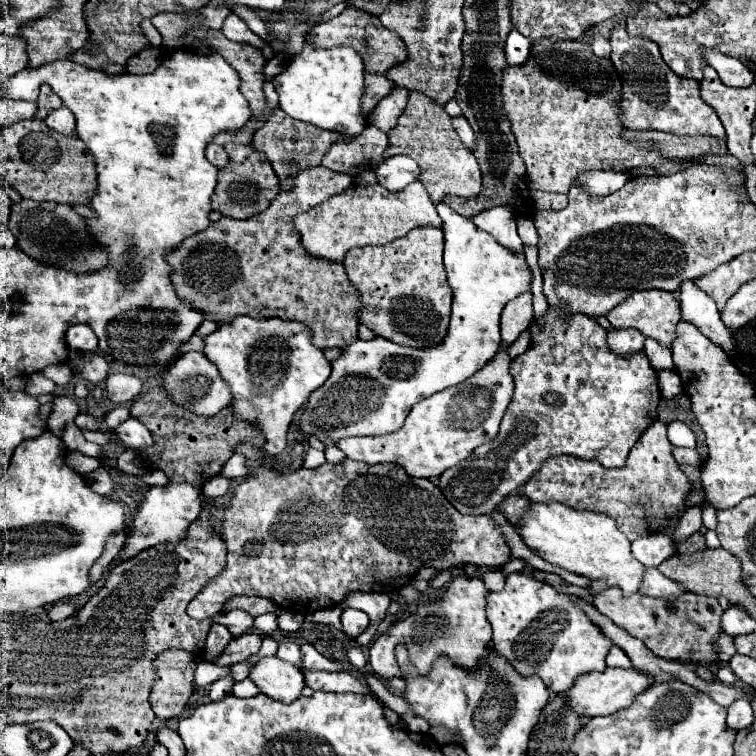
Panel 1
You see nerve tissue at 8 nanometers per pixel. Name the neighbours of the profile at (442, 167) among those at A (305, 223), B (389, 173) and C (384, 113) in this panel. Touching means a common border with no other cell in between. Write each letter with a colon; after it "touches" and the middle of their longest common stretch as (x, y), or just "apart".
A: touches (427, 191)
B: touches (411, 158)
C: touches (400, 114)

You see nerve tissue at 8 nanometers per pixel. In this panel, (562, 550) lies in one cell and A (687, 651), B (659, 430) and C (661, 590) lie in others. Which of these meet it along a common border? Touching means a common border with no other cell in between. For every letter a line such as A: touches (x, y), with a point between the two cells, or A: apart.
A: touches (622, 592)
B: touches (590, 511)
C: touches (642, 580)

